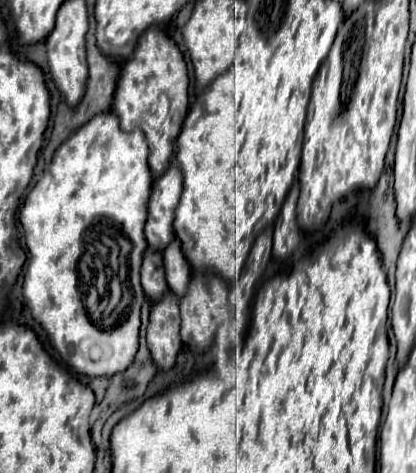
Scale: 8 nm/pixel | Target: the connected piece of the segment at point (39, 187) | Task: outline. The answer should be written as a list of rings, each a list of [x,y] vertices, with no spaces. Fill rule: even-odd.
[[[113,112],[95,114],[57,148],[45,176],[27,194],[19,214],[29,250],[23,282],[27,306],[33,318],[47,330],[59,356],[87,376],[123,372],[139,348],[139,310],[145,298],[139,268],[143,250],[147,248],[143,222],[147,218],[147,198],[153,184],[147,156],[149,148],[143,132],[121,132],[119,118]]]

